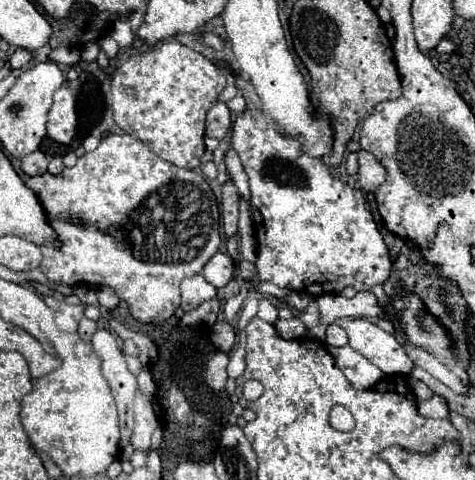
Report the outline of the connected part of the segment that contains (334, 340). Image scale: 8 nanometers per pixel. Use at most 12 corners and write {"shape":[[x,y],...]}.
{"shape":[[329,325],[327,343],[343,347],[349,343],[347,331],[339,325]]}

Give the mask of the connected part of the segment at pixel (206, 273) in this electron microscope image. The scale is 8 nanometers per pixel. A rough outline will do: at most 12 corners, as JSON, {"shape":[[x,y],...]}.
{"shape":[[215,253],[203,267],[203,277],[217,289],[235,271],[227,253]]}

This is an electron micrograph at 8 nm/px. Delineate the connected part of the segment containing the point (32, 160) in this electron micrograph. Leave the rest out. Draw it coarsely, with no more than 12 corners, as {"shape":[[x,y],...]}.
{"shape":[[35,151],[21,161],[21,171],[29,177],[47,173],[49,159]]}

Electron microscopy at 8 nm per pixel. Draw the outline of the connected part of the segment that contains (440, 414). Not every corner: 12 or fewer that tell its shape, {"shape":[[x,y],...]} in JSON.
{"shape":[[441,397],[417,403],[417,411],[429,419],[445,419],[447,407]]}

